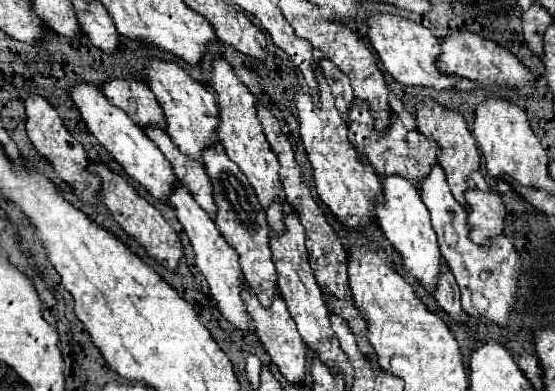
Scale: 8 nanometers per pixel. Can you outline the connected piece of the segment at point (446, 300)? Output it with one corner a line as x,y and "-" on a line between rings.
443,257
439,261
439,275
437,275
433,297
437,299
439,307
445,309
455,321
467,323
467,315
463,315
463,309
461,309
459,287
455,285
455,277
453,277
453,273
451,273
451,269

